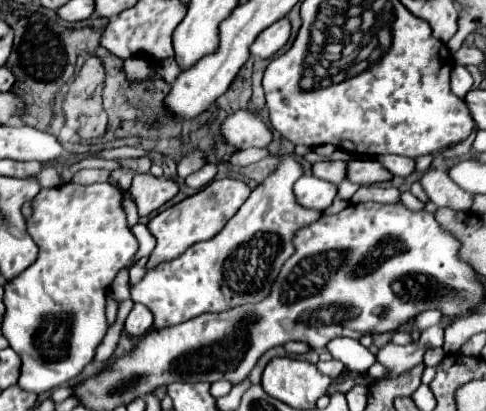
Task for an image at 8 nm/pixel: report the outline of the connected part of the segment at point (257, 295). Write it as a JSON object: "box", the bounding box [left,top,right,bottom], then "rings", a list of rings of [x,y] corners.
{"box":[131,154,321,328],"rings":[[[293,154],[279,156],[279,164],[273,174],[269,174],[243,202],[243,206],[237,210],[237,214],[225,224],[225,228],[207,242],[193,244],[183,256],[157,266],[155,270],[147,272],[143,280],[131,288],[131,300],[145,304],[153,316],[155,316],[155,328],[175,326],[185,320],[191,320],[205,312],[223,312],[235,306],[243,304],[257,304],[265,300],[265,296],[271,292],[271,286],[287,258],[293,254],[293,236],[299,228],[309,226],[311,222],[319,220],[321,212],[301,208],[293,196],[293,182],[297,182],[303,176],[303,166],[295,160]]]}

